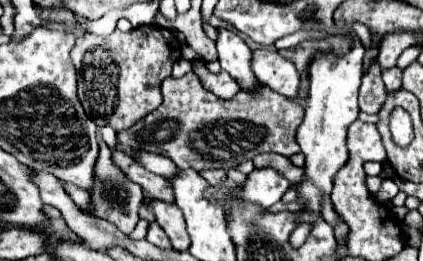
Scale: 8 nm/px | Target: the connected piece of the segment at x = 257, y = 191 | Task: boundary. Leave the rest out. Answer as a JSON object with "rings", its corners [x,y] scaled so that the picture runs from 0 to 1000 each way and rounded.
{"rings":[[[619,640],[586,670],[586,693],[572,724],[567,778],[610,778],[619,793],[638,793],[686,724],[686,693],[648,640]]]}

